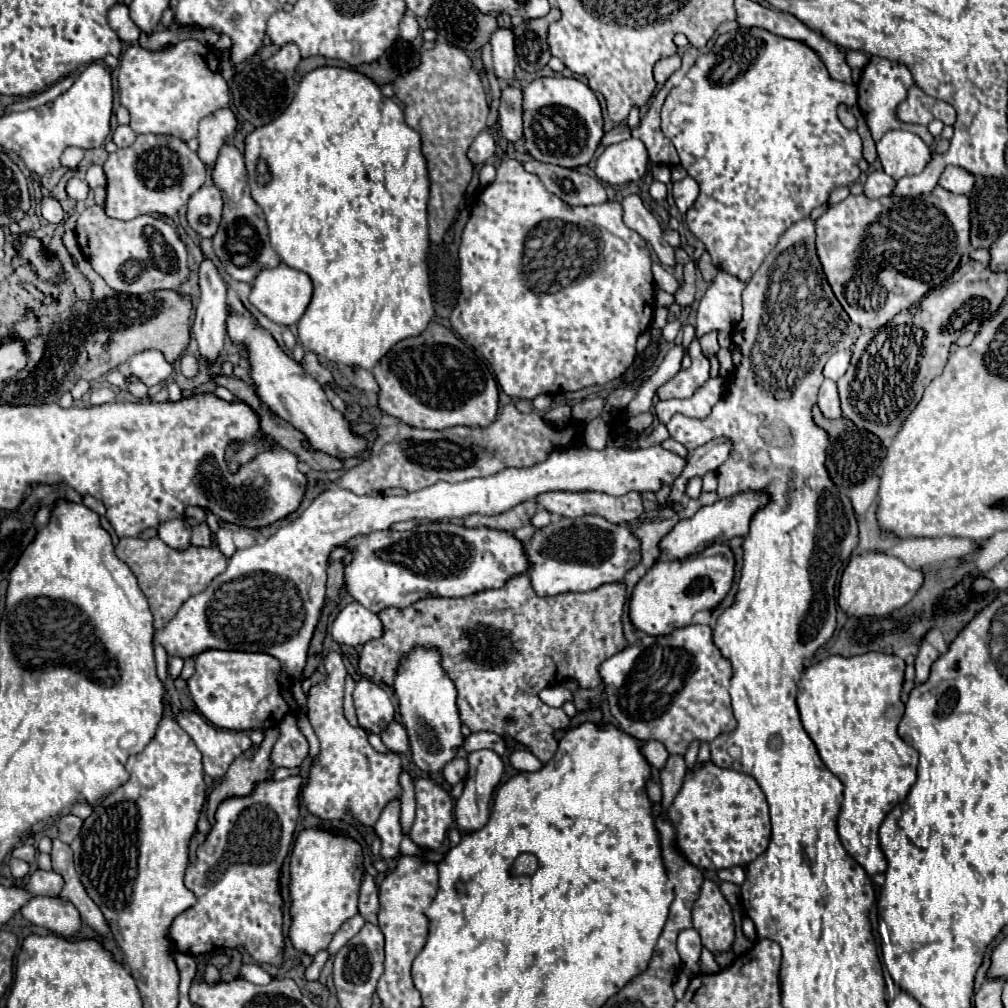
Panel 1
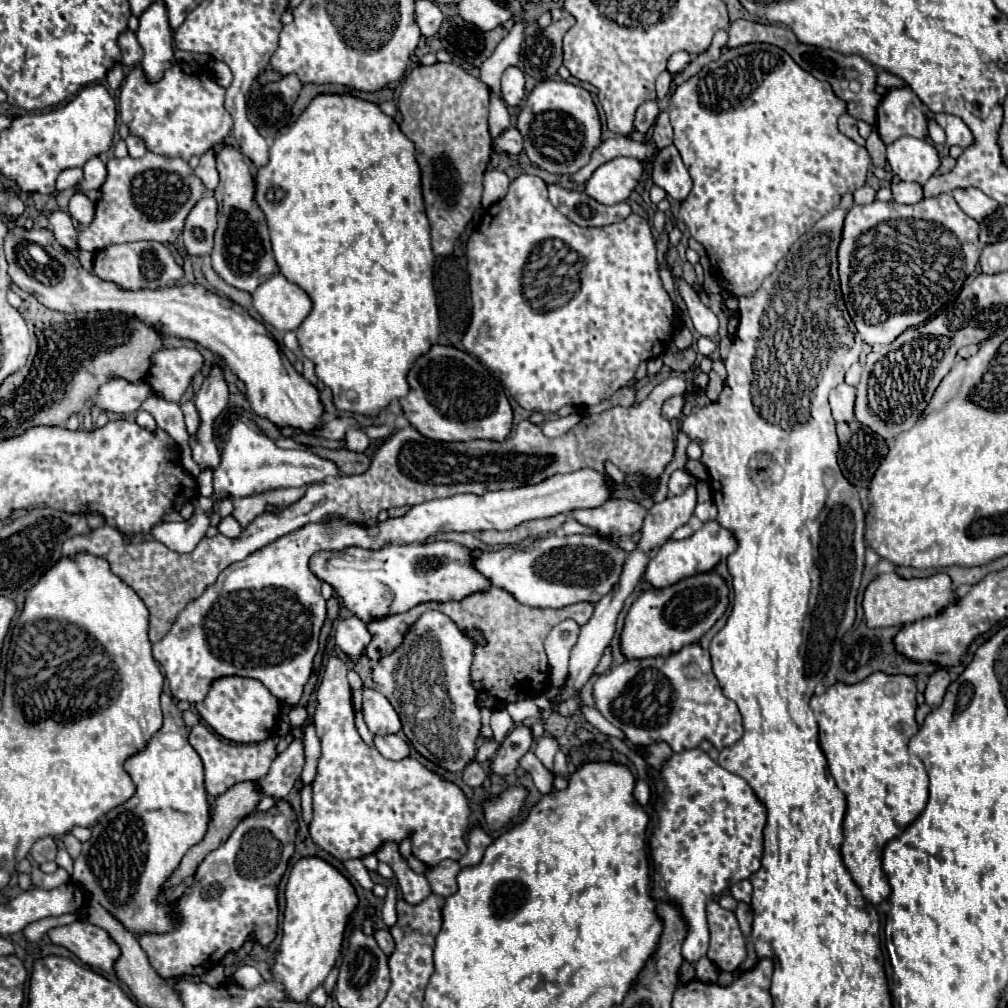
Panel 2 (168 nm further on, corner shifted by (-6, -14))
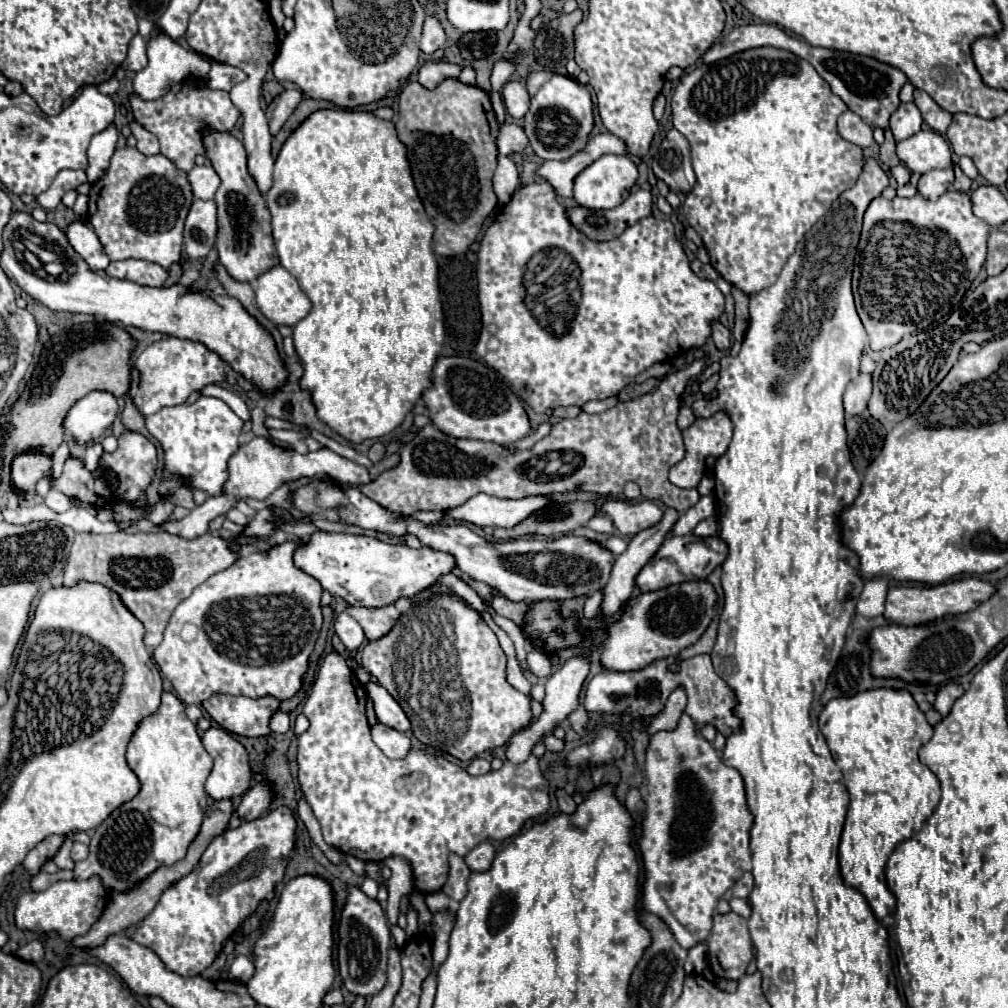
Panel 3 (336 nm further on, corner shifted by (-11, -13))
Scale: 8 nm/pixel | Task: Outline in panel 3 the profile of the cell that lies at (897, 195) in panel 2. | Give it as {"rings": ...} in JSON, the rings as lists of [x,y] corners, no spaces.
{"rings":[[[949,166],[943,170],[931,170],[931,172],[923,174],[917,182],[917,188],[923,198],[937,200],[939,196],[943,196],[949,190],[953,180],[955,180],[955,172],[953,172],[953,166]]]}

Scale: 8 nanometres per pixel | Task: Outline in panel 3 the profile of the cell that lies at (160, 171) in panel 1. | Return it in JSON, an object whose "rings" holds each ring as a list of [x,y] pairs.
{"rings":[[[125,146],[125,148],[115,150],[103,178],[99,178],[97,182],[91,184],[87,218],[93,224],[99,240],[105,246],[105,252],[111,260],[139,258],[139,260],[155,262],[155,264],[163,266],[165,270],[169,270],[171,264],[179,262],[179,258],[181,258],[183,222],[185,222],[185,216],[187,216],[187,210],[191,208],[191,204],[193,204],[193,194],[191,194],[191,186],[189,186],[185,172],[175,168],[175,164],[171,160],[167,160],[163,154],[145,156],[137,148]]]}

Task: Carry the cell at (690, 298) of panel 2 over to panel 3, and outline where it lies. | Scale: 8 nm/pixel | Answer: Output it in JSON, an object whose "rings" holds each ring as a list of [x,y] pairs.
{"rings":[[[713,322],[713,334],[711,334],[717,350],[729,350],[731,348],[731,338],[729,330],[721,322]]]}

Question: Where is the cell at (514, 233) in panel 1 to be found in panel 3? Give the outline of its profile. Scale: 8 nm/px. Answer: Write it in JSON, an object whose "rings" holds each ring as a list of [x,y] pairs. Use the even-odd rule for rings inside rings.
{"rings":[[[543,180],[535,182],[531,186],[519,188],[511,196],[511,202],[503,206],[497,220],[487,228],[487,232],[481,240],[481,248],[479,248],[477,280],[479,278],[481,278],[481,284],[477,288],[479,288],[483,328],[481,328],[481,336],[475,346],[475,352],[495,372],[499,372],[511,384],[511,390],[523,402],[527,402],[537,414],[555,410],[559,406],[583,406],[589,400],[603,400],[613,394],[619,394],[627,384],[631,384],[635,380],[635,376],[639,372],[647,370],[649,366],[653,366],[657,362],[667,362],[667,360],[687,352],[689,348],[703,346],[707,342],[707,338],[711,336],[711,324],[715,320],[719,320],[721,314],[725,312],[725,298],[723,298],[721,290],[711,280],[699,278],[689,268],[689,260],[683,252],[683,244],[675,236],[675,226],[669,220],[657,220],[657,218],[649,216],[649,218],[639,220],[635,226],[627,228],[619,238],[615,238],[611,242],[595,242],[595,240],[589,240],[583,232],[575,230],[575,226],[571,226],[565,210],[561,208],[561,204],[557,200],[555,190]],[[491,340],[497,340],[497,346],[491,348],[489,346]]]}

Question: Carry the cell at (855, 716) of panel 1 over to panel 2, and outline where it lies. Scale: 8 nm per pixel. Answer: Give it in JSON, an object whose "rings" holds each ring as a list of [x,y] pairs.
{"rings":[[[874,673],[862,679],[862,683],[834,683],[834,687],[828,687],[822,695],[814,695],[810,699],[810,709],[818,721],[820,747],[826,755],[828,769],[848,801],[844,817],[842,859],[854,883],[862,889],[864,897],[876,905],[890,895],[890,883],[882,871],[882,849],[922,813],[928,801],[926,769],[918,757],[910,755],[908,749],[908,739],[918,731],[918,723],[914,719],[916,679],[910,675]]]}

